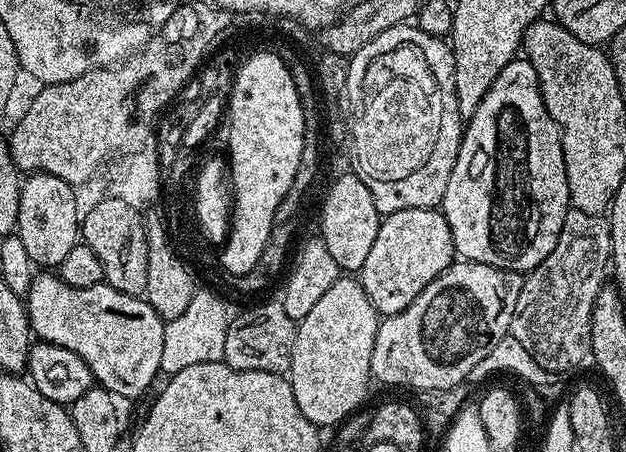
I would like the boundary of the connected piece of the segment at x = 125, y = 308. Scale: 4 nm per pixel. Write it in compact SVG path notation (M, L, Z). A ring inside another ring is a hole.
M39 272L25 296L25 305L27 319L31 321L31 333L36 339L77 352L77 356L89 364L96 383L120 399L141 397L154 384L155 377L160 377L165 319L149 305L146 297L117 292L117 288L108 286L104 281L93 288L73 288L59 279L58 273Z

